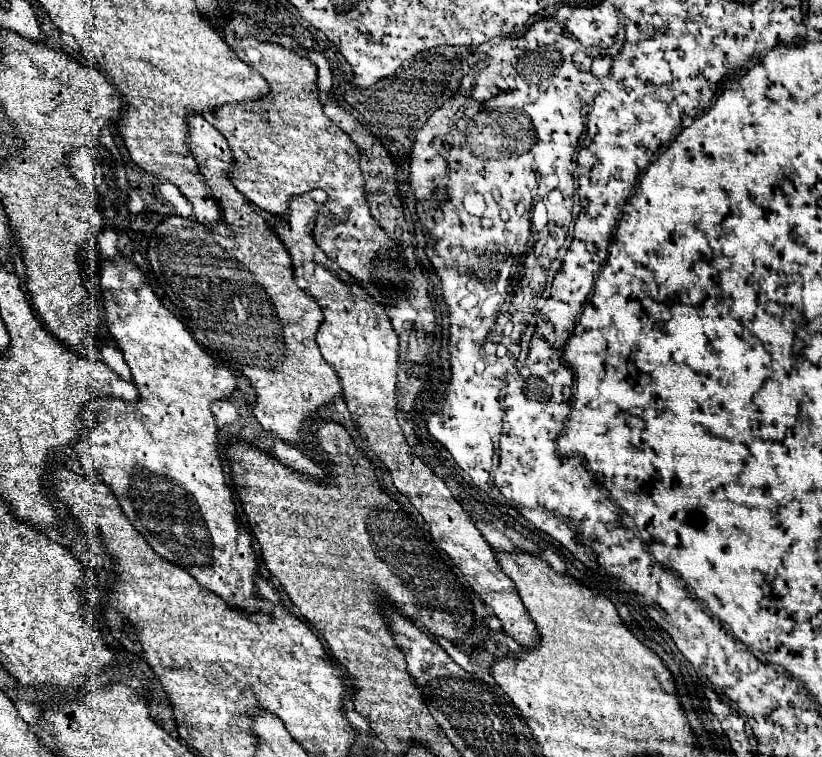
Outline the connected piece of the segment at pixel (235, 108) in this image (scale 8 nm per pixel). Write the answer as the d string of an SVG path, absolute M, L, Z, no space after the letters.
M225 34L225 42L233 48L233 52L251 68L255 68L269 84L269 94L255 102L235 102L235 104L223 104L217 110L211 112L213 126L225 136L231 158L235 162L233 172L229 172L229 180L235 184L235 188L249 198L259 208L267 210L269 214L283 214L287 212L287 200L291 196L299 196L303 192L321 188L327 192L329 200L323 204L323 216L319 212L313 238L319 244L319 248L339 264L345 272L349 272L359 286L365 288L369 296L373 296L379 304L387 304L387 300L393 298L395 290L383 288L383 282L405 282L411 276L411 270L395 260L395 252L377 254L377 236L385 236L385 232L379 228L379 224L369 216L369 206L363 192L363 176L359 172L359 150L355 144L351 144L349 136L341 132L327 116L323 114L323 106L319 102L317 92L317 68L307 58L295 54L293 50L287 50L273 42L261 42L255 36L235 36Z

